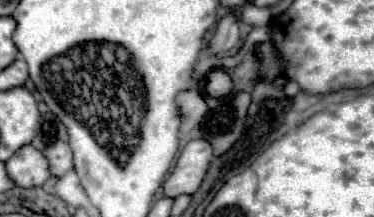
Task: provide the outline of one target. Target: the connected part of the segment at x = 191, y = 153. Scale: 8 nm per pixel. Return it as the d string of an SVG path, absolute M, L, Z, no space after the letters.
M207 138L189 140L183 148L175 170L163 184L165 196L179 196L179 194L193 194L201 186L209 164L213 158L213 146Z

